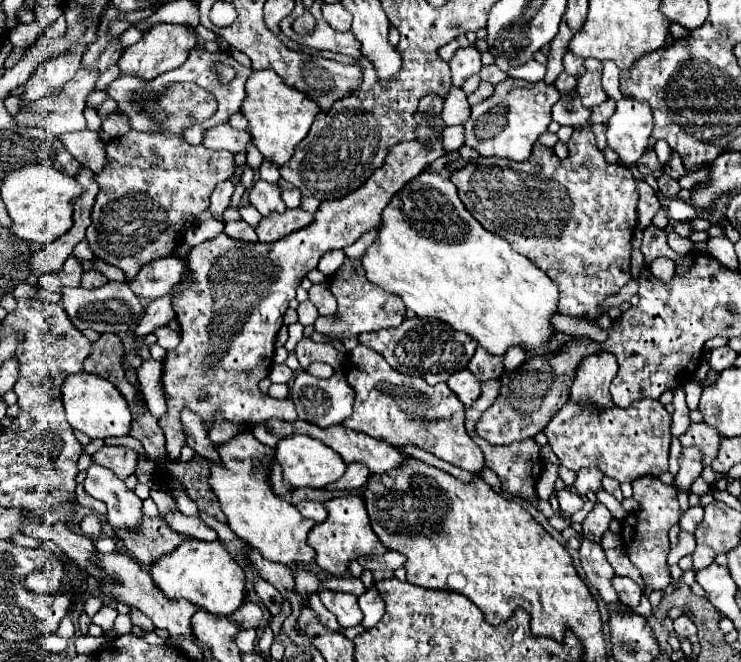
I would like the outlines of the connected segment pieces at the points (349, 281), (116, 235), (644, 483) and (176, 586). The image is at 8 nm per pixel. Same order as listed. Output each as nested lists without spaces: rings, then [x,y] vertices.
[[[346,259],[342,269],[330,279],[330,291],[338,301],[338,309],[330,317],[318,317],[314,323],[314,329],[322,333],[328,339],[328,345],[334,341],[346,341],[350,337],[358,337],[368,331],[378,331],[384,327],[398,327],[404,321],[406,305],[400,297],[394,297],[394,293],[370,283],[366,279],[366,273],[360,265],[360,261]]]
[[[168,85],[158,99],[142,101],[142,107],[162,125],[162,131],[130,131],[108,141],[110,163],[96,175],[100,193],[92,209],[92,225],[86,231],[94,255],[120,267],[128,281],[144,263],[172,255],[182,243],[182,233],[208,209],[214,187],[234,175],[234,155],[230,151],[206,149],[182,139],[186,127],[214,115],[218,105],[212,93],[198,89],[198,85]]]
[[[640,477],[632,483],[634,499],[638,501],[640,509],[630,513],[622,521],[622,539],[624,549],[628,549],[628,557],[632,565],[640,571],[644,589],[650,591],[664,591],[670,585],[670,567],[666,563],[666,555],[670,551],[668,531],[680,519],[680,505],[676,499],[676,489],[672,485],[664,485],[658,477]]]
[[[182,541],[172,553],[162,555],[156,563],[152,563],[150,577],[168,599],[188,599],[192,605],[214,615],[230,615],[244,603],[244,571],[220,545],[220,541]]]

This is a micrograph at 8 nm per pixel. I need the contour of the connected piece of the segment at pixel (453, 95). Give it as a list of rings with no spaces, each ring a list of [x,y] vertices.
[[[458,87],[450,89],[444,111],[442,111],[444,123],[446,125],[462,125],[468,117],[470,117],[470,105],[466,101],[466,93]]]

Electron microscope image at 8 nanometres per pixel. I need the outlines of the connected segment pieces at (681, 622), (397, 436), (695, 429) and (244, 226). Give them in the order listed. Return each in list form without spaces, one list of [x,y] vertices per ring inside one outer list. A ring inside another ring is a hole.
[[[680,615],[678,619],[674,619],[674,631],[680,637],[692,637],[692,635],[696,635],[696,625],[690,621],[688,615]]]
[[[358,345],[346,357],[346,377],[356,391],[356,403],[352,415],[342,423],[346,429],[366,433],[374,439],[390,445],[418,445],[424,451],[436,455],[470,473],[480,473],[484,457],[480,447],[470,439],[464,429],[464,405],[450,391],[446,383],[428,385],[422,377],[402,375],[392,369],[386,359],[366,345]],[[424,401],[424,405],[422,405]],[[398,405],[422,405],[422,417],[400,409]]]
[[[692,423],[688,431],[680,437],[682,447],[696,445],[704,451],[704,465],[710,465],[720,449],[720,435],[706,423]]]
[[[228,221],[224,223],[224,233],[232,239],[240,239],[240,241],[252,241],[256,243],[256,231],[246,223],[246,221]]]

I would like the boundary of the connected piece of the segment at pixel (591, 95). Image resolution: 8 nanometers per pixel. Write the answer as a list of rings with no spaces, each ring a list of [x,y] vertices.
[[[586,71],[578,79],[576,89],[578,89],[578,95],[582,99],[582,105],[588,109],[592,109],[608,99],[604,89],[602,89],[602,71]]]

